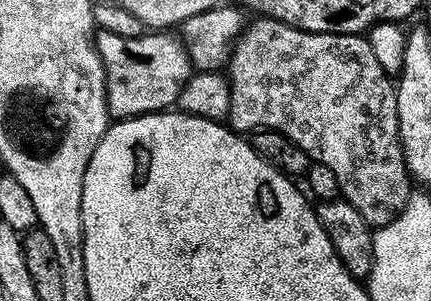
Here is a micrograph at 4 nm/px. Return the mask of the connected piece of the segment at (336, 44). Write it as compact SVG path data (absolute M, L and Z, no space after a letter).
M258 18L255 21L251 28L249 25L242 35L234 41L234 48L230 51L228 61L228 79L230 81L229 127L239 134L250 134L255 130L269 130L292 138L292 142L296 142L296 146L300 146L300 150L304 150L304 154L308 154L313 163L328 166L328 170L332 170L336 174L341 199L348 201L352 206L356 206L356 210L360 210L364 222L368 222L371 229L377 230L384 227L388 222L392 222L410 201L412 177L409 170L406 169L406 159L402 153L402 146L398 143L398 115L396 114L398 90L395 81L384 70L384 66L380 66L376 54L372 54L369 39L362 34L347 34L345 32L305 32L299 28L292 28L288 24L281 24L279 20L269 18Z

